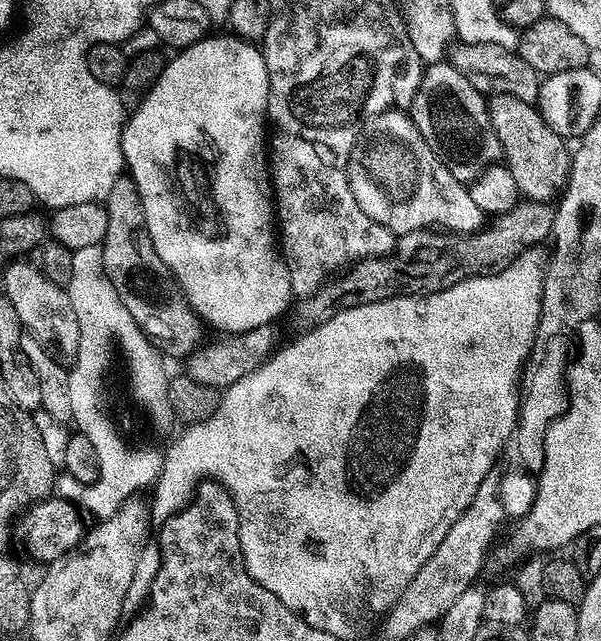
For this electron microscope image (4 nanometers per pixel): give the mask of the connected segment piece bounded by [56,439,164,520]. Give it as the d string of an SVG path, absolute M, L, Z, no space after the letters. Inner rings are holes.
M125 439L120 444L95 444L93 455L98 457L98 478L91 484L83 485L75 481L69 474L57 479L56 490L63 498L71 500L96 515L97 519L108 519L120 508L122 502L135 497L142 488L151 487L160 476L164 465L164 455L161 449L132 448Z

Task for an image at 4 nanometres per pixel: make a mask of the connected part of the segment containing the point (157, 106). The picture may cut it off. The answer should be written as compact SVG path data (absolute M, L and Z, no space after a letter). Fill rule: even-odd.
M205 38L200 40L196 44L192 44L189 48L181 48L175 53L176 56L167 61L162 70L162 74L158 78L156 85L149 90L148 95L140 101L139 104L135 105L134 111L136 112L127 117L124 125L124 163L127 171L130 173L133 180L140 190L140 197L144 202L144 221L148 223L148 233L150 238L154 242L154 250L158 250L158 258L162 258L162 262L166 262L166 266L176 276L176 280L180 283L180 289L184 291L184 297L188 300L188 305L192 307L196 315L200 317L201 321L205 325L213 324L216 328L221 328L219 331L224 334L231 334L233 332L245 332L246 330L254 330L258 326L263 324L272 324L276 322L276 319L283 314L284 311L289 308L293 303L294 297L292 294L292 287L290 286L290 270L286 266L281 249L278 247L278 221L274 211L274 189L272 181L270 179L270 156L266 151L266 136L264 140L264 124L266 128L266 113L268 111L268 71L266 70L266 62L264 61L263 51L255 43L249 42L241 38L232 38L234 40L211 40L211 38Z

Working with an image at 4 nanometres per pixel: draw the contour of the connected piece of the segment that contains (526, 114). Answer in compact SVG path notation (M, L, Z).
M498 92L487 97L490 126L498 134L502 146L502 163L514 174L521 197L529 200L553 201L565 188L570 167L570 148L542 118L536 104L522 102L509 92Z

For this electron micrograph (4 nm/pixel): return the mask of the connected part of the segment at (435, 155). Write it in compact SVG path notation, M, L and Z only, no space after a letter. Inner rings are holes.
M392 110L396 112L380 112L377 116L372 116L368 121L363 121L364 129L360 132L360 141L352 148L352 153L348 156L348 164L346 163L346 175L348 185L352 191L352 198L355 207L360 208L370 218L374 218L374 222L378 222L382 226L386 226L392 232L403 234L413 232L419 228L427 228L429 226L441 226L443 229L451 230L457 234L467 234L477 231L485 223L486 213L478 210L478 206L474 206L474 198L470 198L468 193L468 184L460 181L453 172L448 169L447 163L442 159L439 152L435 152L426 142L426 138L422 138L422 134L418 130L418 126L414 126L411 115L404 110Z

